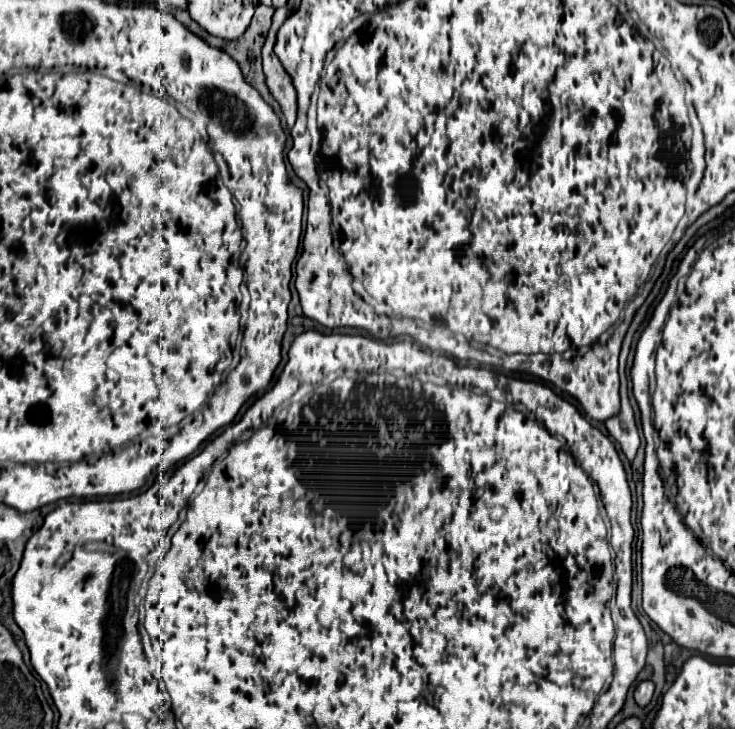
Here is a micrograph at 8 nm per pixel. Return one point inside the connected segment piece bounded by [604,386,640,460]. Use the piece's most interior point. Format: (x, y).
(622, 426)

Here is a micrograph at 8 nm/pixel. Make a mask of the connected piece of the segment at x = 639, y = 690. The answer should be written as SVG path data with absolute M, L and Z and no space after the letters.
M642 680L642 682L638 682L638 686L634 690L634 700L638 706L646 706L650 702L652 694L654 694L654 684L650 680Z

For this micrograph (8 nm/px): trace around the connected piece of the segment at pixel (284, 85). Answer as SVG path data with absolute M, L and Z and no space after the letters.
M264 44L262 64L264 64L264 74L266 74L266 84L272 92L272 96L282 106L288 128L292 128L294 120L296 120L296 88L292 84L290 74L284 70L280 58L276 56L274 44Z

